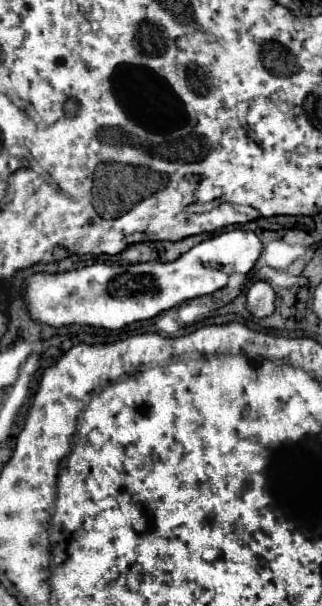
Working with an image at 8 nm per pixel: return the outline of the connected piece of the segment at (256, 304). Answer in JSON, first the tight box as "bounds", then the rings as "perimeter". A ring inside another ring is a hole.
{"bounds":[247,282,275,318],"perimeter":[[[255,282],[247,290],[247,308],[251,316],[265,318],[271,316],[275,310],[275,292],[267,282]]]}

